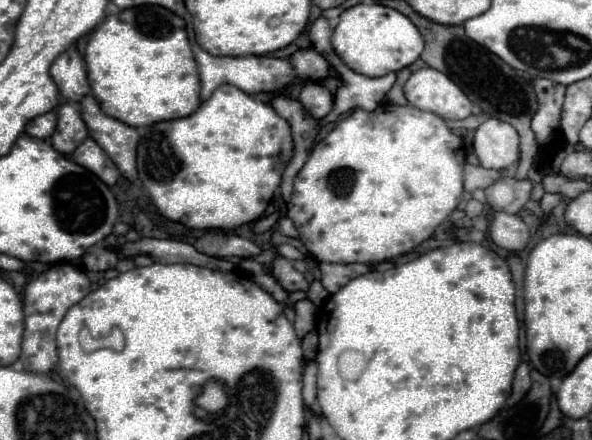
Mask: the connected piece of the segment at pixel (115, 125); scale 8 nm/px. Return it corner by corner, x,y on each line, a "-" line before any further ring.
91,95
83,97
79,105
89,135
99,143
99,147
103,147
103,151
107,151
107,155
111,155
111,161
119,167
123,177
135,181
137,179
135,157
139,143
137,129
105,115

